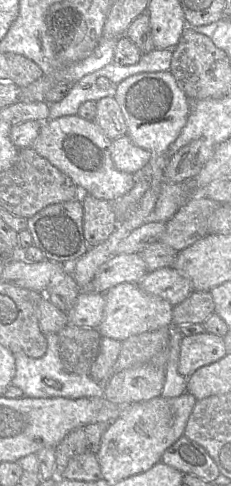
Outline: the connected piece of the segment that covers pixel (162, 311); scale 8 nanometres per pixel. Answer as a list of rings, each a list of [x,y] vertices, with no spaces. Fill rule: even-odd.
[[[120,283],[105,292],[104,297],[103,318],[97,327],[102,337],[123,341],[133,335],[174,326],[173,305],[161,297],[145,293],[136,283]]]

